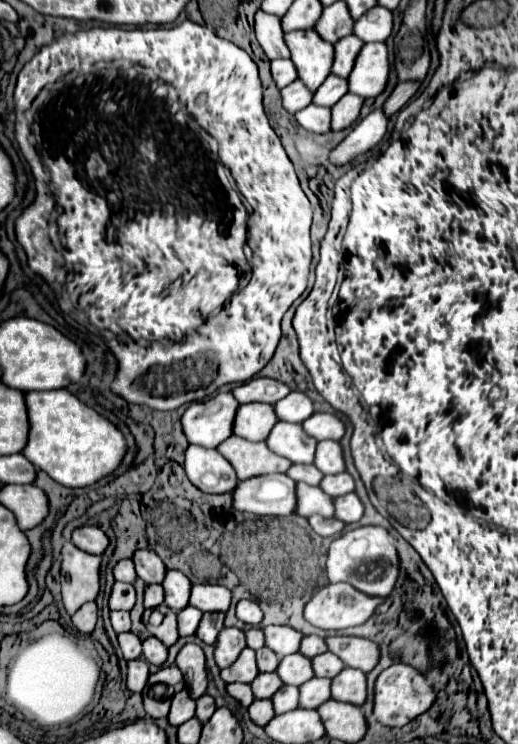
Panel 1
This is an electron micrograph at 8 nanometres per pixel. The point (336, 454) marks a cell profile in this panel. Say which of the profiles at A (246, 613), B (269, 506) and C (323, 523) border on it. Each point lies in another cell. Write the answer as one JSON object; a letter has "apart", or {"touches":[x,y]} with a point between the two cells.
{"A":"apart","B":"apart","C":"apart"}

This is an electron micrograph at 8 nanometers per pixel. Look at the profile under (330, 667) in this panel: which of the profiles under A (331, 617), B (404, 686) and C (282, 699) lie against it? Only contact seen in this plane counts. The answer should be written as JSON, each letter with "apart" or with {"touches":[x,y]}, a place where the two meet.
{"A":"apart","B":"apart","C":"apart"}

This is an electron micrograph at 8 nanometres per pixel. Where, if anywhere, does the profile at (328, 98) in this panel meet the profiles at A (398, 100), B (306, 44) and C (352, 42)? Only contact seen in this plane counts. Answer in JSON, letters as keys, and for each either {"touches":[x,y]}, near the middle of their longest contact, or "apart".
{"A":"apart","B":{"touches":[323,82]},"C":{"touches":[339,76]}}

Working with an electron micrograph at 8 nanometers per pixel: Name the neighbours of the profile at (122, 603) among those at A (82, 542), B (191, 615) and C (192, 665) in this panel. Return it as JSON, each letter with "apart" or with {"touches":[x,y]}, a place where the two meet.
{"A":"apart","B":"apart","C":"apart"}

